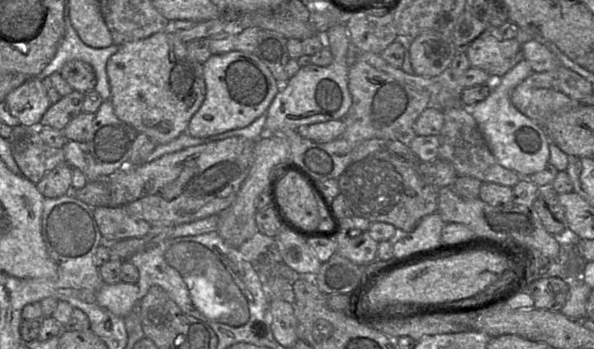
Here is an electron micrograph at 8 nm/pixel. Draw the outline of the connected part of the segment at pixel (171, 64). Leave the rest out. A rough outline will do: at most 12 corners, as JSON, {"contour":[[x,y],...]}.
{"contour":[[176,31],[106,66],[116,116],[157,145],[186,133],[203,64]]}

